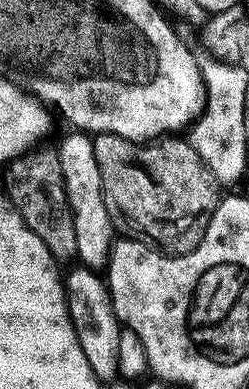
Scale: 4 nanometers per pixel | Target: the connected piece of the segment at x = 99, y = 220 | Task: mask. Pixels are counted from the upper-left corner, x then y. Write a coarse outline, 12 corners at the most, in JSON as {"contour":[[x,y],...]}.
{"contour":[[93,137],[56,146],[77,261],[101,271],[115,244]]}

